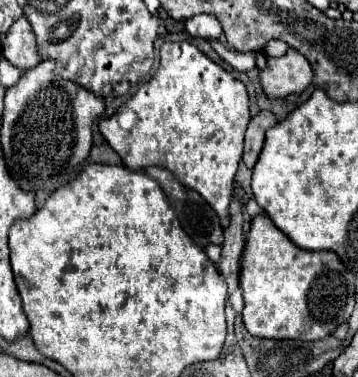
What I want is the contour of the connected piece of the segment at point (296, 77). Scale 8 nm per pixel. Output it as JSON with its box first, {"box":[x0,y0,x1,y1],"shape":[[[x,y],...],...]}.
{"box":[260,50,312,98],"shape":[[[288,50],[280,58],[268,58],[268,66],[260,70],[260,84],[268,98],[286,98],[300,94],[312,82],[312,66],[296,50]]]}

